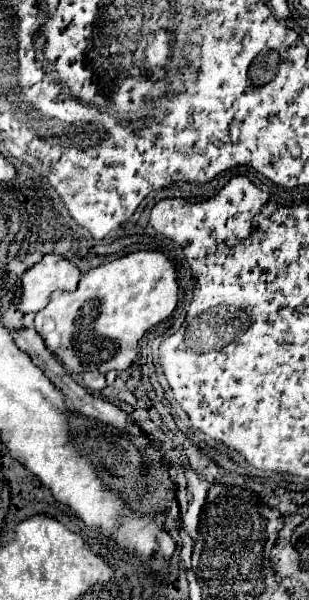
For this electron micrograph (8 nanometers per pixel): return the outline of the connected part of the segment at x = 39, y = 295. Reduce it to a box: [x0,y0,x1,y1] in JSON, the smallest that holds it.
[18,255,80,313]

